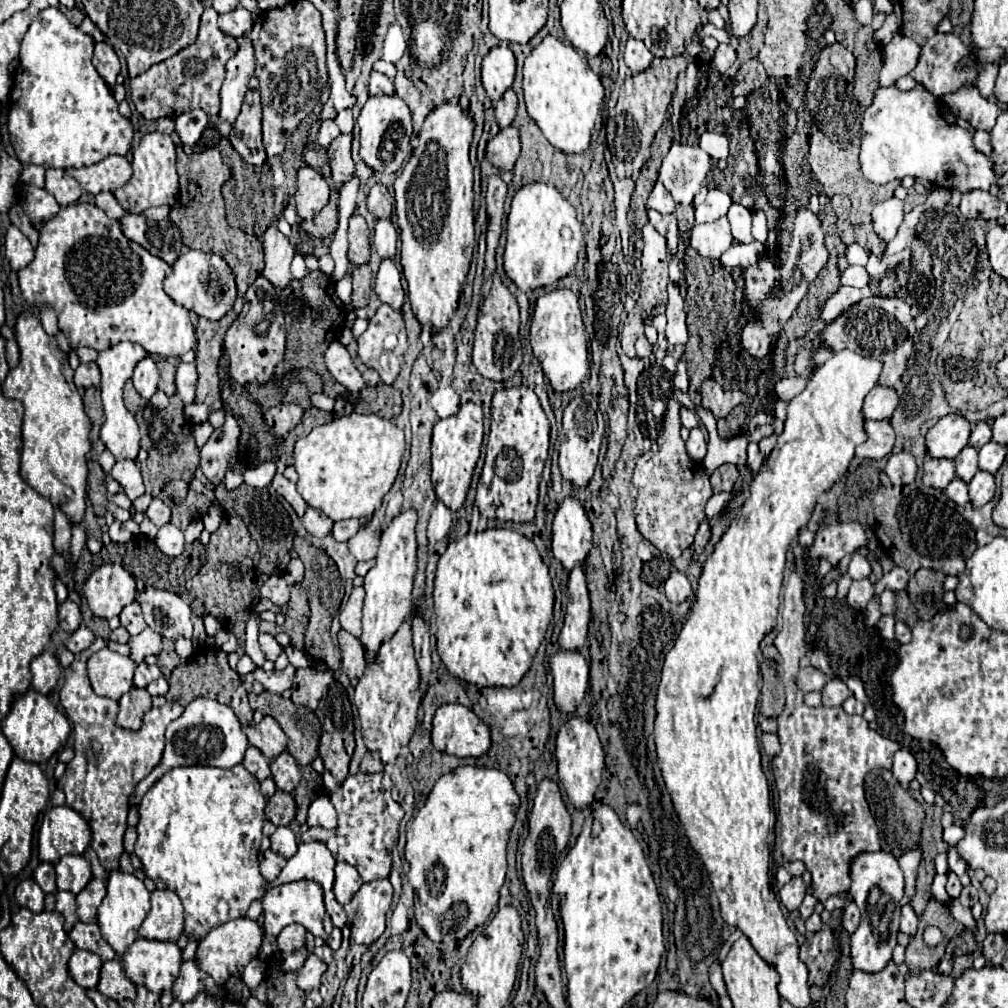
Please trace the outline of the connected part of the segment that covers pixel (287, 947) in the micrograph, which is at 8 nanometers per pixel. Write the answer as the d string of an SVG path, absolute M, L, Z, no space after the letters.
M287 925L279 935L277 935L277 945L283 953L291 953L299 949L305 943L305 927L303 925Z

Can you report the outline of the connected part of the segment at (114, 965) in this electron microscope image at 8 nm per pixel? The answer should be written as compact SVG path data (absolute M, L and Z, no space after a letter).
M111 959L105 961L101 967L101 979L97 989L115 999L115 1001L123 1001L123 999L135 999L135 985L127 979L123 965L119 959Z

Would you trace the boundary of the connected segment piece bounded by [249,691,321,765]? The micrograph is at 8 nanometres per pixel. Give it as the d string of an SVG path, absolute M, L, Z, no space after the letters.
M263 691L261 695L249 693L251 707L263 715L273 717L285 731L289 743L287 751L299 765L309 765L317 757L317 745L321 737L321 723L315 713L293 701L285 701L281 695Z

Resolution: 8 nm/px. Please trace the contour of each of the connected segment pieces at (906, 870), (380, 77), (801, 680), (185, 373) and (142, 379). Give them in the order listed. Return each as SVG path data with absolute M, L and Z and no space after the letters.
M909 851L899 857L899 867L905 875L905 895L901 899L901 905L907 905L915 895L915 877L917 877L919 859L921 859L921 851Z
M371 71L369 93L371 95L393 95L395 93L393 81L389 77L385 77L383 73L379 73L379 71Z
M805 667L797 675L797 687L801 691L805 691L805 693L807 691L821 691L827 681L829 679L819 669L815 669L815 667Z
M179 363L175 373L175 385L177 385L177 395L183 399L183 403L193 403L195 383L197 383L195 363Z
M143 357L133 371L135 389L139 391L141 397L149 399L157 391L157 381L159 381L159 371L155 367L155 361L151 357Z

